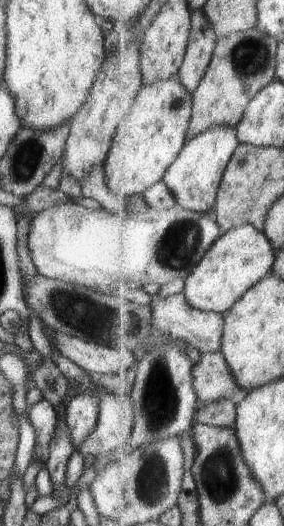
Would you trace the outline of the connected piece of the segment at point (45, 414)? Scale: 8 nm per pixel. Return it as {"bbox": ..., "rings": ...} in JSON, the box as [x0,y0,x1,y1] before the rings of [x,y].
{"bbox":[26,398,56,466],"rings":[[[45,398],[27,407],[26,412],[29,422],[33,425],[36,440],[32,448],[32,458],[44,466],[48,457],[49,441],[56,425],[56,413]]]}

